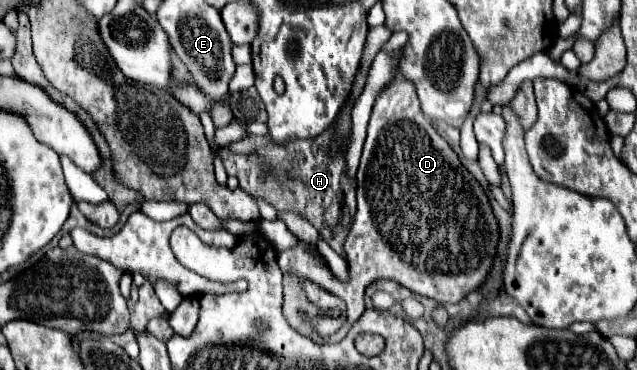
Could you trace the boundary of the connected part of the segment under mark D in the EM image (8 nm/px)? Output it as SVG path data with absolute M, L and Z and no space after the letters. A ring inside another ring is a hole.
M408 80L390 82L376 98L376 106L372 110L370 124L368 124L368 136L364 142L362 160L358 166L356 196L358 196L358 212L356 212L356 218L354 218L354 224L346 238L346 248L344 248L348 254L348 268L350 268L350 280L346 284L340 282L328 268L320 266L318 258L308 258L304 242L290 250L284 250L282 256L278 256L278 264L282 266L284 274L282 282L283 314L289 324L301 335L311 338L316 344L340 342L348 334L350 326L364 312L366 286L378 278L396 280L402 286L410 288L414 294L434 298L442 304L458 302L460 298L476 290L486 280L486 274L492 266L496 244L498 244L498 224L486 200L486 192L480 188L474 176L462 166L456 152L434 130L430 120L422 114L418 96L416 96L416 88ZM305 280L318 284L326 292L344 300L346 304L346 324L328 338L318 336L302 317L304 314L318 314L317 307L306 300L306 292L302 286Z

